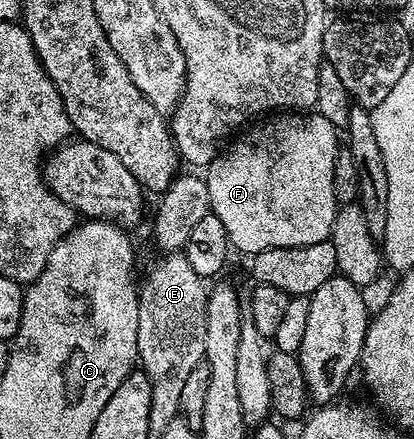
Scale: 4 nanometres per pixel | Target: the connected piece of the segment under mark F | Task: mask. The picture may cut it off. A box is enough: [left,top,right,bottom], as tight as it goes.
[203,112,339,256]

